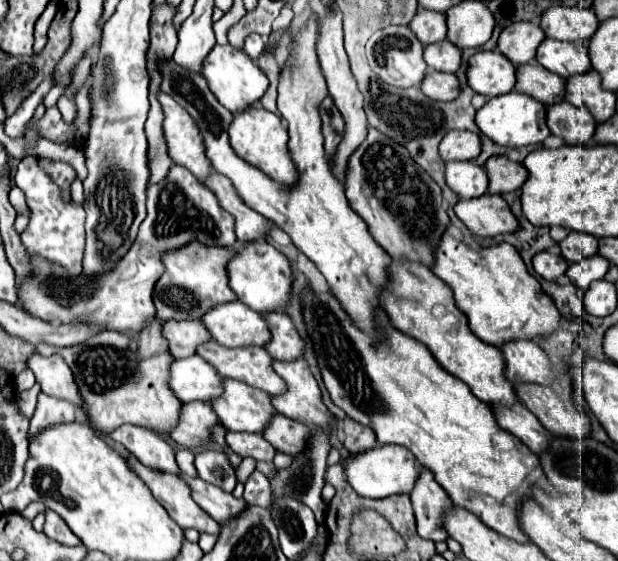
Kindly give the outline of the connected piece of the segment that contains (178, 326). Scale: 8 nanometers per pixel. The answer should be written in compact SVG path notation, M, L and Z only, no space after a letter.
M182 320L164 322L164 338L170 342L170 354L174 358L188 358L196 354L196 348L208 340L212 340L210 332L206 330L200 320Z

